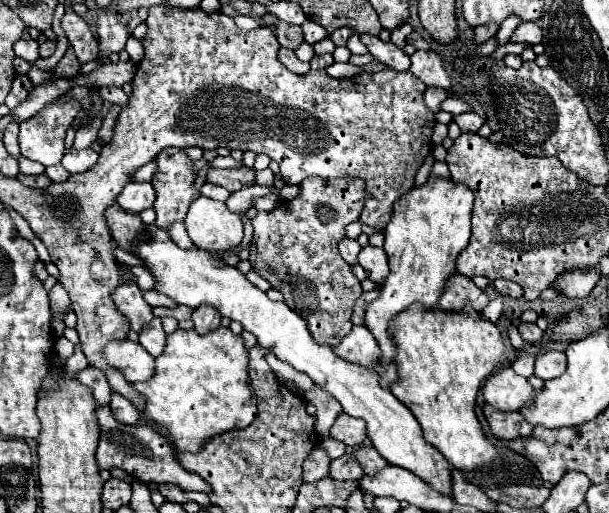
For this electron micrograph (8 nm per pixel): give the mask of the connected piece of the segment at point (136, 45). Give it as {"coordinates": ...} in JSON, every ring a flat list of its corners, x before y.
{"coordinates":[[129,37,129,43,125,45,125,49,127,49,127,53,131,55,131,61,133,63,139,63,141,59,143,59,143,55,145,55,145,47,143,47,143,43,137,39,137,37]]}

